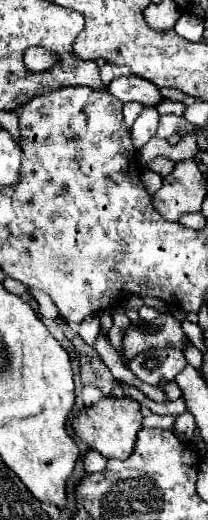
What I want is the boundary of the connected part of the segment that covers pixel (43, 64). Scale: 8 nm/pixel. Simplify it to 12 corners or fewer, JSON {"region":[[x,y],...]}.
{"region":[[41,48],[25,52],[29,70],[47,70],[57,62],[55,54]]}

